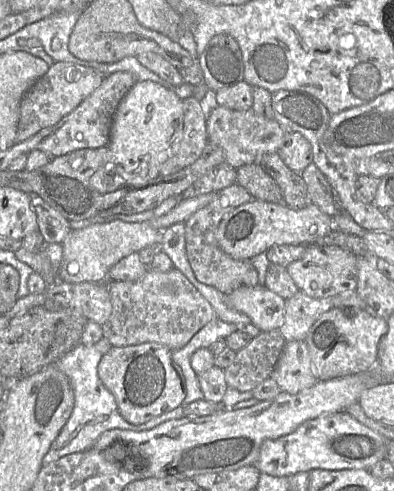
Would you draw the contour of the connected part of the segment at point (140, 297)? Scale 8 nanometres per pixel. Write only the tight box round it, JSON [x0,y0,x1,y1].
[102,269,216,350]

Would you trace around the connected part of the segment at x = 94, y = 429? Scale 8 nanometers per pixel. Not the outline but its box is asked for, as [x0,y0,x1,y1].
[43,344,141,464]

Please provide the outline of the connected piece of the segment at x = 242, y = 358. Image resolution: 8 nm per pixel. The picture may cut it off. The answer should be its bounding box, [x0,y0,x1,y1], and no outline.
[224,330,285,392]

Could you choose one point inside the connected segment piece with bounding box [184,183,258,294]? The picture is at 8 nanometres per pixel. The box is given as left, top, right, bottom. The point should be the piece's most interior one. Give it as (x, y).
(211, 265)

